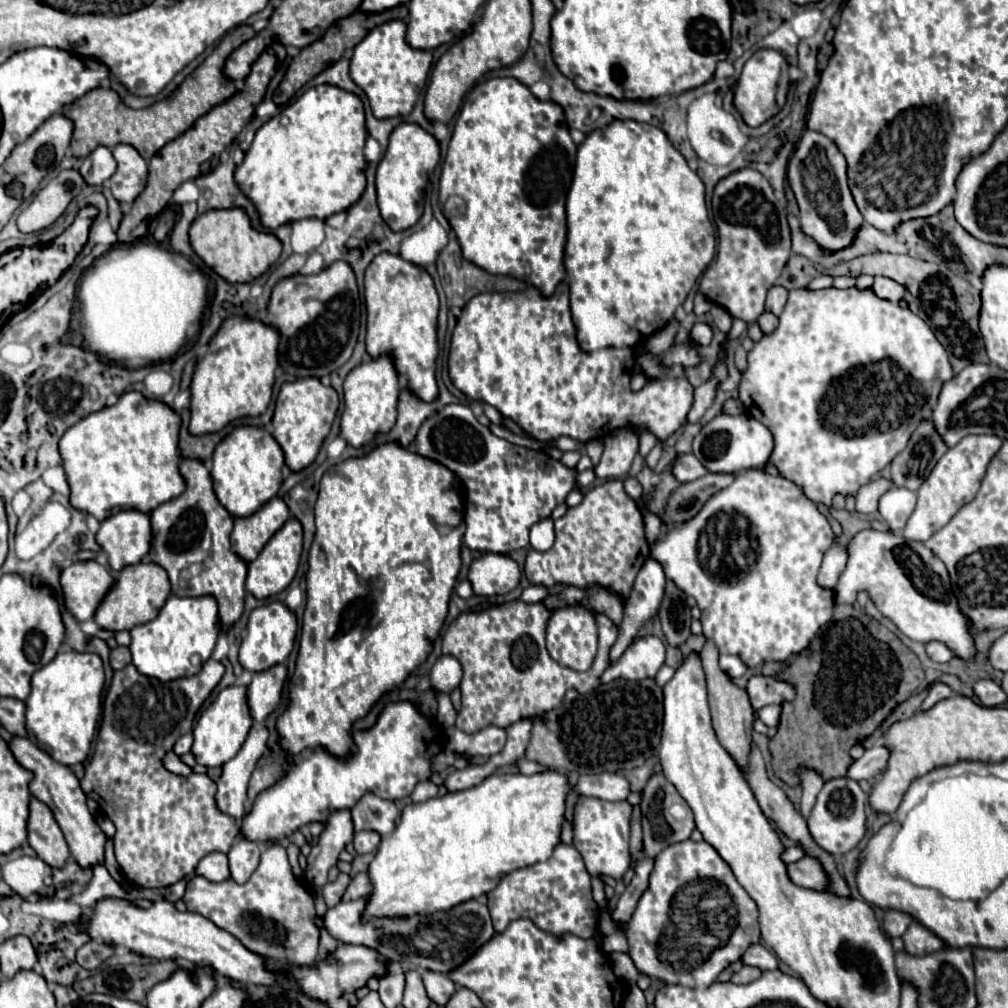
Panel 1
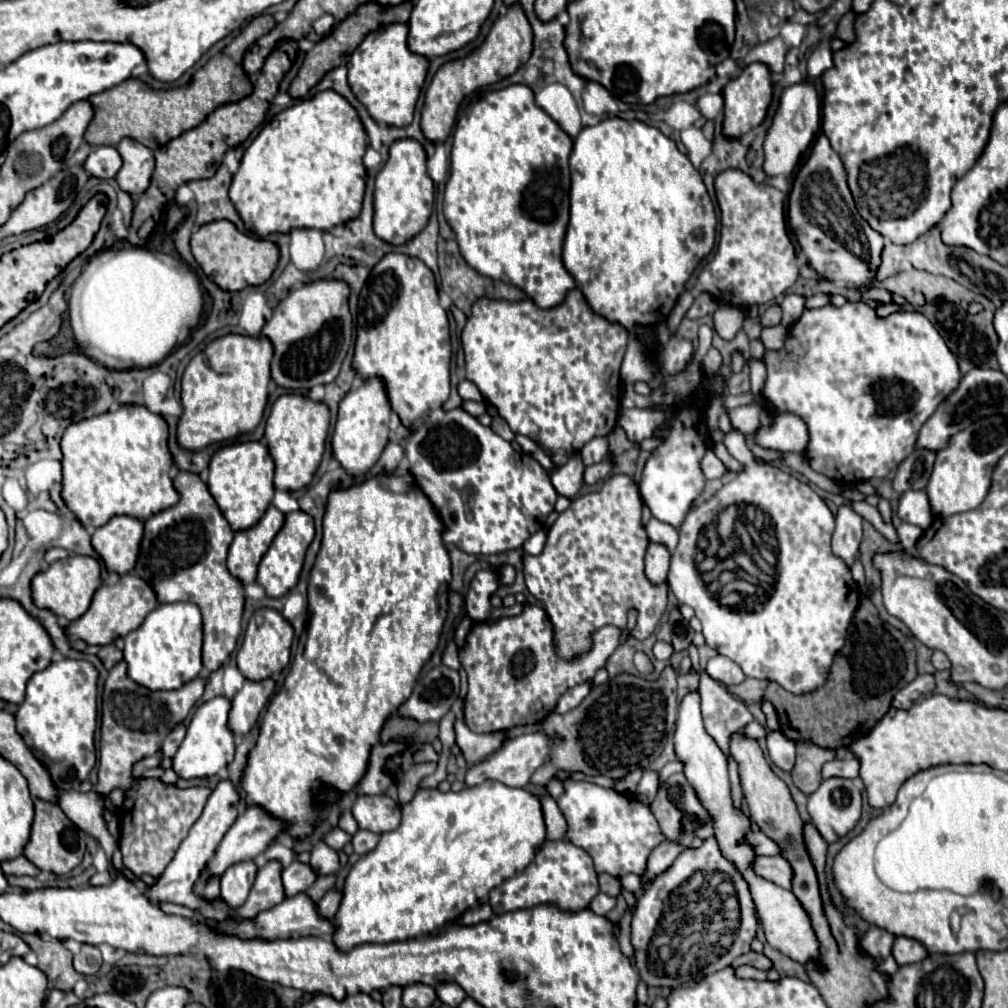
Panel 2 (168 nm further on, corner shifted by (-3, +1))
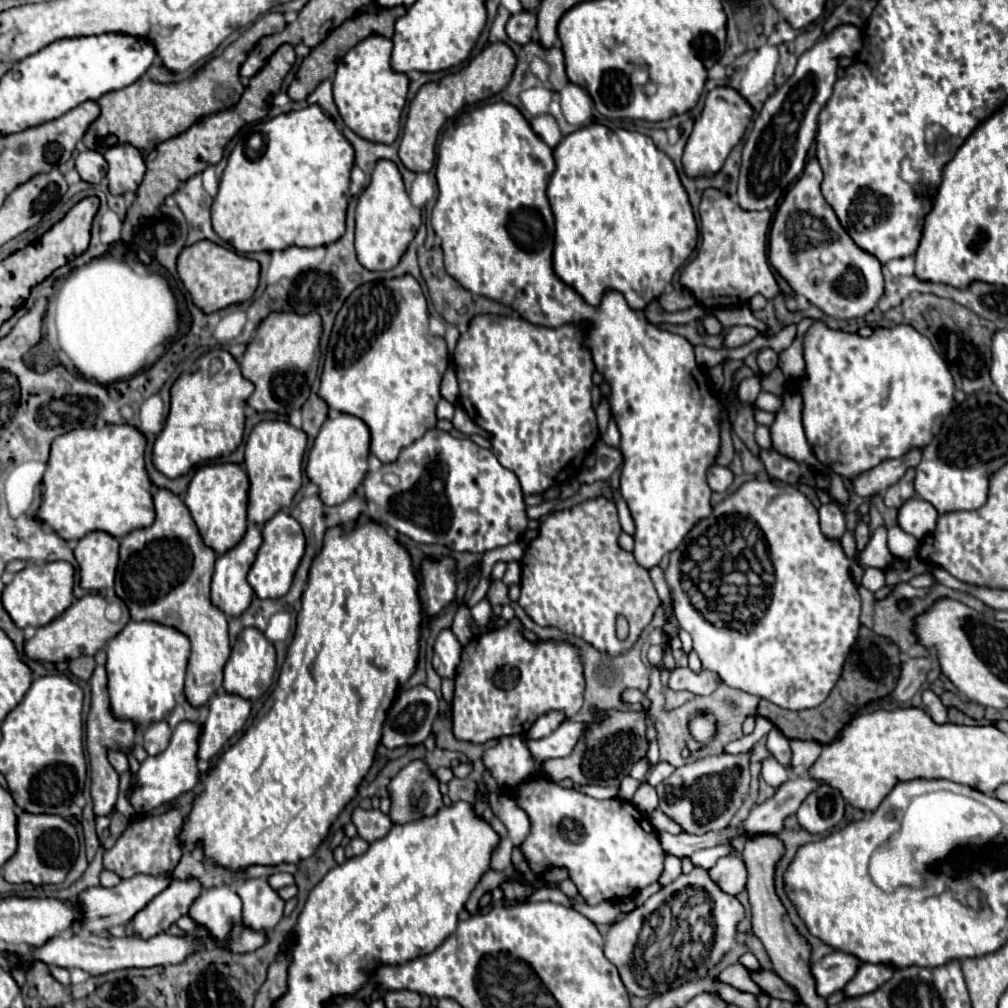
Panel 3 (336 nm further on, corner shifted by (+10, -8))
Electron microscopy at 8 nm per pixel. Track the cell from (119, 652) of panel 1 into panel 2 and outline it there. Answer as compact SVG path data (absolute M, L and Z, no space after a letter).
M107 644L107 646L103 646L103 648L99 650L99 658L103 660L105 668L107 668L107 670L111 670L117 662L121 662L121 660L123 660L123 652L121 652L115 644Z

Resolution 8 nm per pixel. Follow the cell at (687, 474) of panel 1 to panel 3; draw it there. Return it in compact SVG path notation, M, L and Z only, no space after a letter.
M714 465L708 469L708 485L712 491L724 493L732 485L732 479L734 479L734 473L728 467Z

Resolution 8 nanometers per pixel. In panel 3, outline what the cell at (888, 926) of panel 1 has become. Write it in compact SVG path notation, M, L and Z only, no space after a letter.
M834 951L822 957L810 967L810 973L816 981L816 993L820 997L830 997L834 991L844 989L844 985L854 977L860 961L842 951Z

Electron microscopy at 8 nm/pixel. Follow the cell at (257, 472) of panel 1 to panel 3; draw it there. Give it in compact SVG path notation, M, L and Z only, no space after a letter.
M220 463L220 465L204 465L196 471L190 481L190 487L184 495L184 503L202 535L204 543L214 549L216 555L226 553L232 549L246 533L248 517L248 477L240 465L234 463Z

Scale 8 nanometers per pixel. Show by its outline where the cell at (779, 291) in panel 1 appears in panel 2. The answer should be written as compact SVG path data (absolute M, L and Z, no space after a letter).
M771 304L771 306L765 310L761 322L763 322L763 326L775 326L775 324L781 322L781 316L783 316L781 306L779 306L779 304Z

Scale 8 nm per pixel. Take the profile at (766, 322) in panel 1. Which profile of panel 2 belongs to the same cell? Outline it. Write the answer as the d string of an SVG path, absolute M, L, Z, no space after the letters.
M765 326L761 332L761 342L765 344L767 350L779 350L787 338L787 328L785 326Z

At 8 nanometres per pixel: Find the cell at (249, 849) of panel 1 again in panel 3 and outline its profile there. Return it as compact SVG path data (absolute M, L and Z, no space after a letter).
M212 887L198 895L188 911L196 927L204 927L214 941L224 941L230 937L234 925L242 921L242 901L228 887Z

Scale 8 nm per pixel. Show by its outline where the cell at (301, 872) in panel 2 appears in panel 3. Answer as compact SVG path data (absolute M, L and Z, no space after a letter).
M266 877L230 883L230 889L242 899L242 923L254 931L268 931L282 919L284 901L270 889Z

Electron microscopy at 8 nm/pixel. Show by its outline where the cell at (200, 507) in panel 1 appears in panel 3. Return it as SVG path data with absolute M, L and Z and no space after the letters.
M168 489L154 493L156 521L120 539L116 595L126 603L134 621L154 621L178 629L190 639L192 653L186 673L186 701L204 707L222 687L222 669L230 657L228 621L210 601L210 579L216 553L204 545L186 505Z

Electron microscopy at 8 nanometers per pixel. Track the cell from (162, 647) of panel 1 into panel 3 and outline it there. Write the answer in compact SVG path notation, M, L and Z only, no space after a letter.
M128 621L124 629L106 645L106 671L110 709L116 719L128 719L140 733L176 705L176 697L184 691L186 661L190 643L178 629L158 625L154 621Z

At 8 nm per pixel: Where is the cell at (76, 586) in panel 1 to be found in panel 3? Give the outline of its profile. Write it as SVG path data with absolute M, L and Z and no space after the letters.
M50 561L34 567L26 567L14 575L14 579L2 591L2 607L12 617L18 627L42 627L48 625L58 613L66 611L72 605L72 585L74 585L74 567L66 561Z

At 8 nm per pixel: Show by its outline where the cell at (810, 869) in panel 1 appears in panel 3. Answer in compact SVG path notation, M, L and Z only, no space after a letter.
M740 855L720 857L718 863L708 869L708 875L718 889L728 895L736 895L746 887L746 865Z

